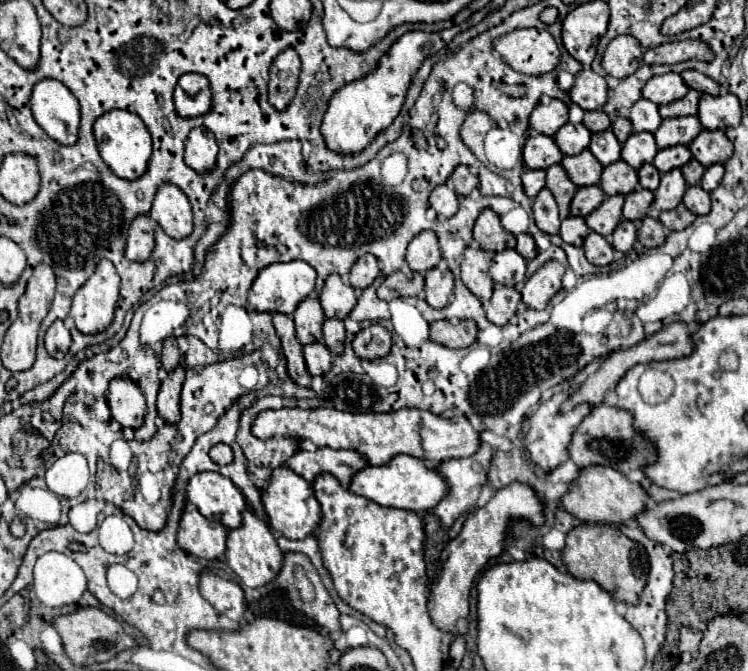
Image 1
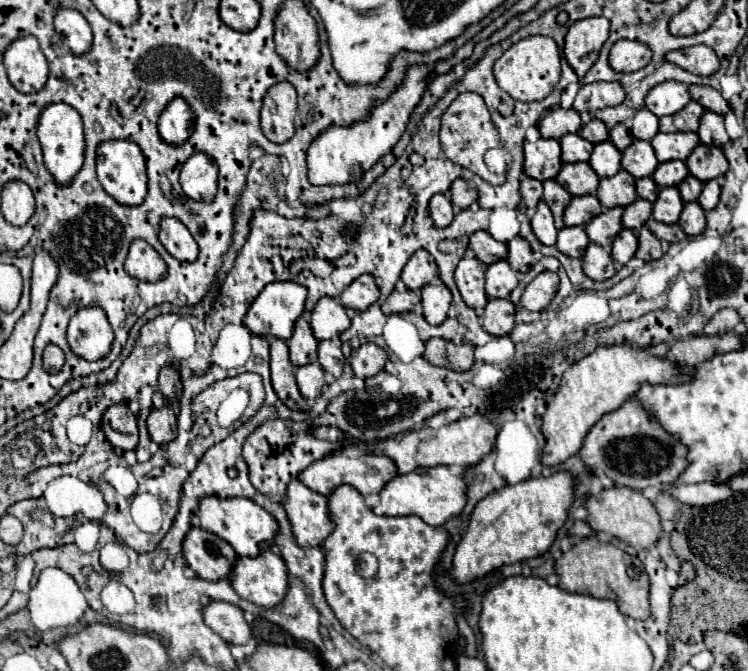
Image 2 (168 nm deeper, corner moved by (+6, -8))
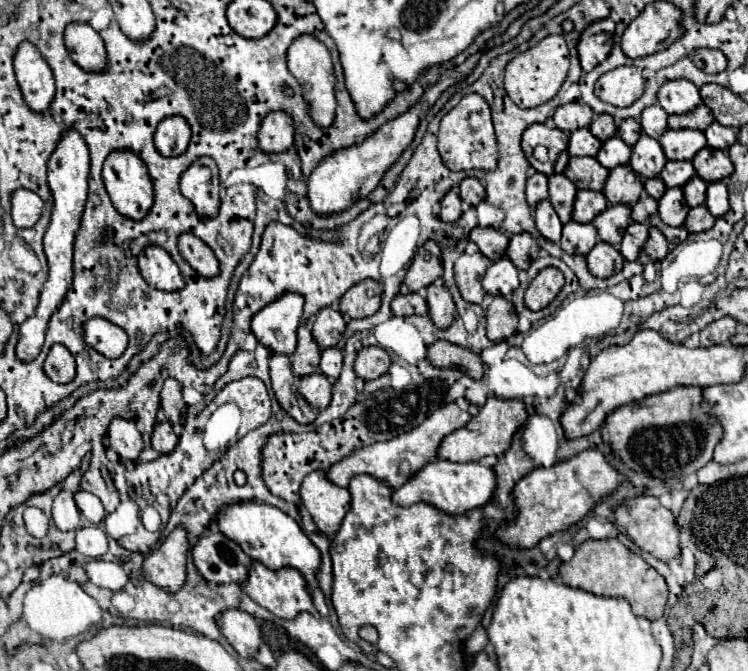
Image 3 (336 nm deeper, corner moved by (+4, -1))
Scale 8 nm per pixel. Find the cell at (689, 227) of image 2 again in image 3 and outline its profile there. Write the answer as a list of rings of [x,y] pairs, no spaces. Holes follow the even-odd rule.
[[[699,205],[699,207],[693,207],[685,219],[685,229],[689,233],[701,233],[701,231],[707,231],[711,229],[715,223],[715,217],[709,213],[709,209],[705,205]]]

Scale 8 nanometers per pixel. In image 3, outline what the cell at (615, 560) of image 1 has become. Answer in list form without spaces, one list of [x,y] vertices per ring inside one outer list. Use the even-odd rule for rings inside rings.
[[[587,539],[577,549],[571,561],[561,563],[559,575],[565,585],[577,587],[595,595],[603,597],[623,597],[629,601],[633,613],[645,619],[657,619],[663,615],[667,603],[667,585],[647,561],[635,553],[631,553],[621,541],[617,539]]]

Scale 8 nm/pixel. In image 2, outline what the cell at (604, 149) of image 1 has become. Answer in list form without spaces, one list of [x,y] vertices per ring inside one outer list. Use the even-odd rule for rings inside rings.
[[[605,140],[595,146],[589,164],[599,174],[599,178],[615,176],[621,170],[621,152],[617,154],[615,144],[611,140]],[[617,162],[619,162],[619,166],[617,166]]]

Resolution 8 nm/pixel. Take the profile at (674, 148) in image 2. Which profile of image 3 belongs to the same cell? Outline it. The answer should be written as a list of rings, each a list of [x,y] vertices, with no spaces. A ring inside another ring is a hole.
[[[667,129],[659,139],[667,159],[675,161],[689,161],[695,157],[699,149],[707,145],[707,139],[703,137],[703,131],[697,129]]]

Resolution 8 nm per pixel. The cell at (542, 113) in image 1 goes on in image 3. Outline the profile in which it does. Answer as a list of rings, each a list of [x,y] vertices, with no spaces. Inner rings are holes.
[[[567,103],[559,105],[553,115],[555,127],[561,131],[575,131],[581,127],[587,127],[593,121],[593,109],[585,103]]]

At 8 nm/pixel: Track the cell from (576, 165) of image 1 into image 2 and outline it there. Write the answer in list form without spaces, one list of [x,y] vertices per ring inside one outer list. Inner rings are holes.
[[[575,162],[575,164],[563,164],[557,182],[571,196],[587,196],[595,194],[599,186],[599,176],[593,172],[593,168],[587,162]]]

